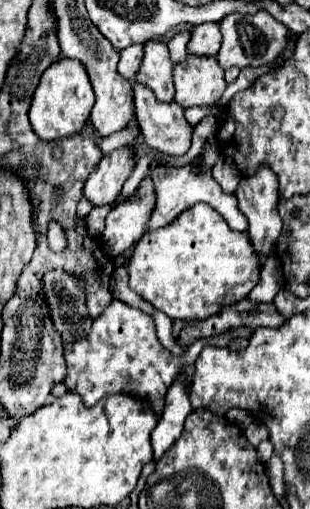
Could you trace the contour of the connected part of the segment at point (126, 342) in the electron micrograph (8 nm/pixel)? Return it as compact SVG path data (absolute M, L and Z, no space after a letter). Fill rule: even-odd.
M115 299L103 311L103 315L93 321L93 327L85 339L65 345L63 355L67 361L67 377L63 383L71 393L77 393L87 407L93 407L107 395L129 393L137 399L149 401L151 411L155 411L155 415L161 415L165 407L165 393L181 375L181 371L185 373L185 389L187 393L191 391L195 359L199 357L203 347L227 347L233 337L249 338L253 332L246 327L235 328L225 335L217 335L215 339L199 339L199 343L191 343L191 347L183 349L181 355L175 355L161 345L161 341L157 339L155 323L147 313L135 307L127 307L127 303L119 303Z

